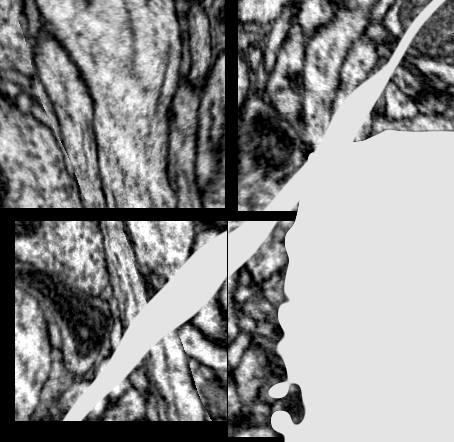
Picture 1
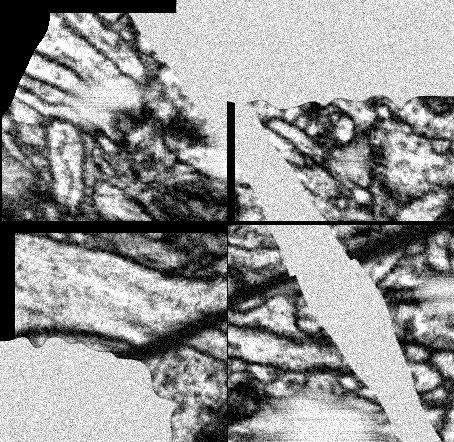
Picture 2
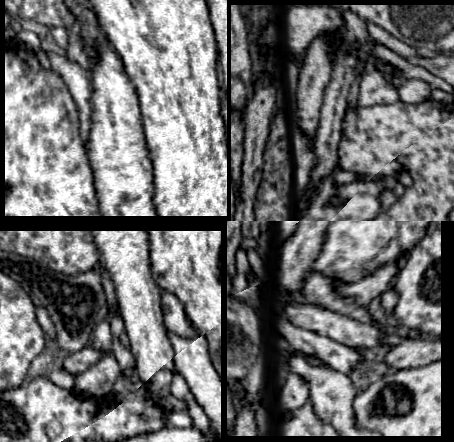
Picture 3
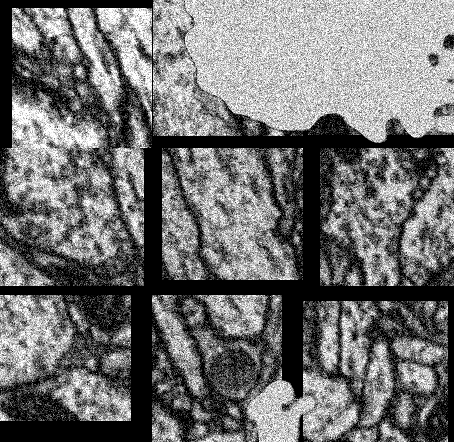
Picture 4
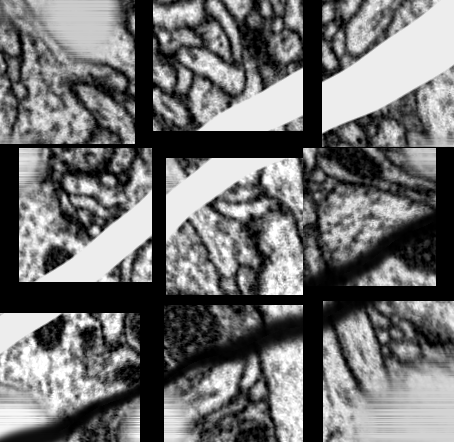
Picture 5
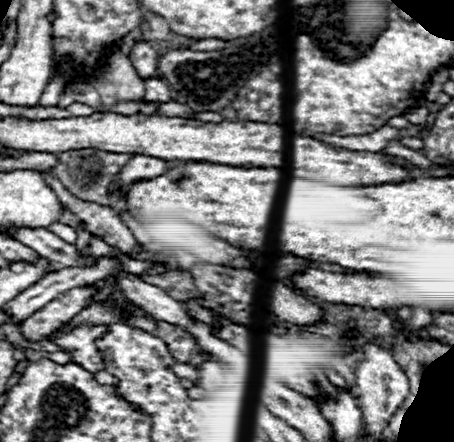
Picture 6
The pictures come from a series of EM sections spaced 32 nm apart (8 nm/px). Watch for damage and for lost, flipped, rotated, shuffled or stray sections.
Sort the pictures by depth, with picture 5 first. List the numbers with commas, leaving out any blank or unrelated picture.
5, 2, 1, 6, 3, 4

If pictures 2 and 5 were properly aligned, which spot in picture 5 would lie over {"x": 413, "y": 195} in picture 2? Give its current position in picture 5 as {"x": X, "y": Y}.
{"x": 76, "y": 106}

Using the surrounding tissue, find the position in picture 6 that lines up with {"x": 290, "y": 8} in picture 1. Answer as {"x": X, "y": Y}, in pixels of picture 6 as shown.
{"x": 360, "y": 402}

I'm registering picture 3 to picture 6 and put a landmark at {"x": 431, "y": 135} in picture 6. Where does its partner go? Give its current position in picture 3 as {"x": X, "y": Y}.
{"x": 48, "y": 22}

